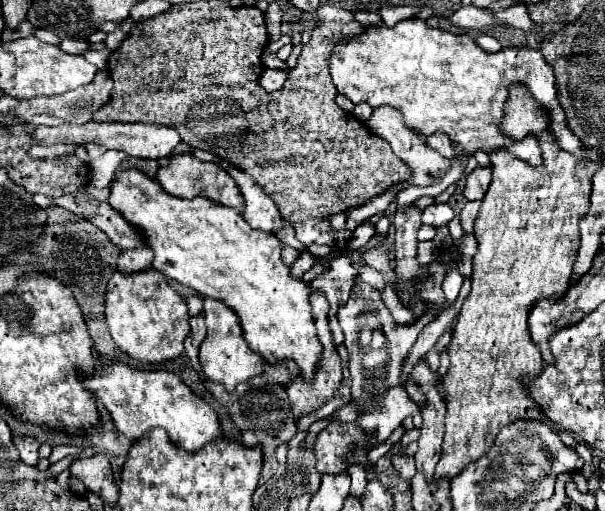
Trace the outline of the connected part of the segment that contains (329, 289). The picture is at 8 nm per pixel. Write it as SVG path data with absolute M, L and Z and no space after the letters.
M379 214L375 215L370 217L368 221L362 223L362 225L359 225L354 233L366 233L366 238L365 236L353 236L348 242L348 245L343 249L342 257L330 261L328 273L322 273L322 275L318 275L318 277L312 281L312 287L324 291L326 297L328 297L328 301L330 301L330 313L332 313L332 315L330 315L330 327L332 327L332 335L334 335L336 345L340 345L340 343L344 342L344 334L342 329L340 329L340 325L338 325L338 319L334 317L334 313L338 311L340 297L343 302L348 300L354 275L356 275L356 269L352 266L351 255L364 248L371 236L376 233L373 222L377 222L380 217Z

